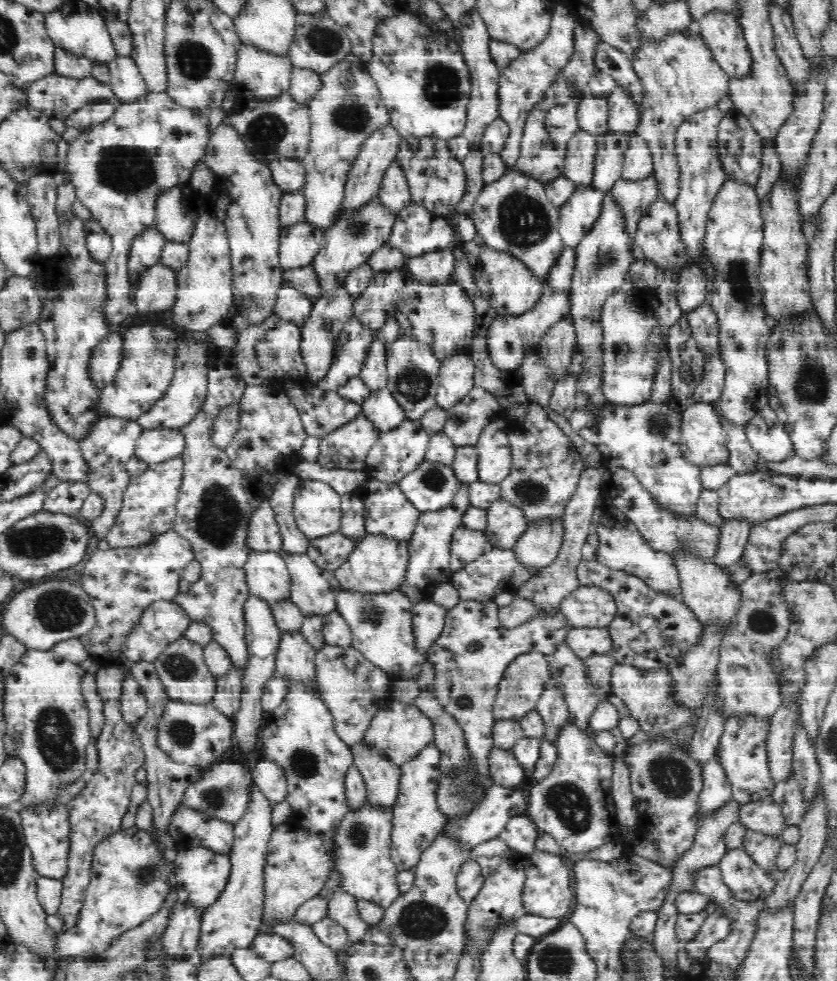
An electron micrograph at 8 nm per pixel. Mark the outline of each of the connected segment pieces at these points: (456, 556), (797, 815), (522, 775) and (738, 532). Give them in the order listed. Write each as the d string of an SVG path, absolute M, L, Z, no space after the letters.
M465 526L459 527L453 535L451 543L452 571L461 570L490 549L484 531L471 530Z
M793 778L784 784L775 786L771 795L774 803L782 811L783 828L786 830L788 828L799 828L805 818L805 807Z
M494 748L490 754L490 770L498 786L520 788L528 776L513 753L504 753Z
M727 521L724 531L718 536L718 546L711 562L724 571L730 571L741 562L744 546L748 542L752 526L748 523Z

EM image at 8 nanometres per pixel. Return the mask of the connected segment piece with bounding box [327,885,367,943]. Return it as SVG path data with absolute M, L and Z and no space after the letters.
M340 885L327 894L327 899L327 915L346 927L348 940L354 943L363 942L367 926L360 916L358 900Z

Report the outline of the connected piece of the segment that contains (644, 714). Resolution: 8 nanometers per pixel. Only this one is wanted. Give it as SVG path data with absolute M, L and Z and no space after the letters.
M619 663L610 670L610 692L616 695L618 700L626 704L632 717L640 721L640 727L649 733L657 733L671 728L676 728L682 723L689 723L695 712L686 712L682 709L673 709L671 700L667 696L669 691L668 670L656 670L651 672L640 671L634 667L622 666Z

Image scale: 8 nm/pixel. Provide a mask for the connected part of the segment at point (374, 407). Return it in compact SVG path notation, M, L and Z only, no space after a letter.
M387 386L371 392L363 402L363 415L382 433L395 429L407 419L405 410Z

